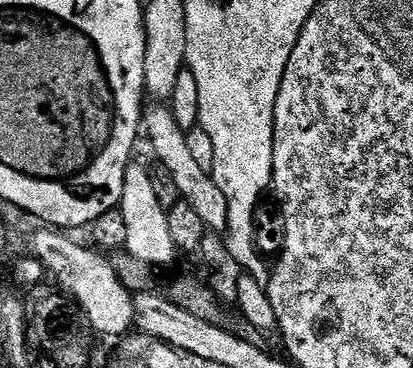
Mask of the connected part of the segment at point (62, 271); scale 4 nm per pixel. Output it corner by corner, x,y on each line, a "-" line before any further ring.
43,230
47,231
39,231
35,236
30,236
30,250
35,250
32,251
34,258
38,259
50,274
51,271
55,274
56,281
64,287
62,290
78,304
90,330
100,331
103,335
126,336
136,326
135,295
127,291
118,279
110,260
98,250
88,249
86,246
83,248
81,244
66,239
62,230

